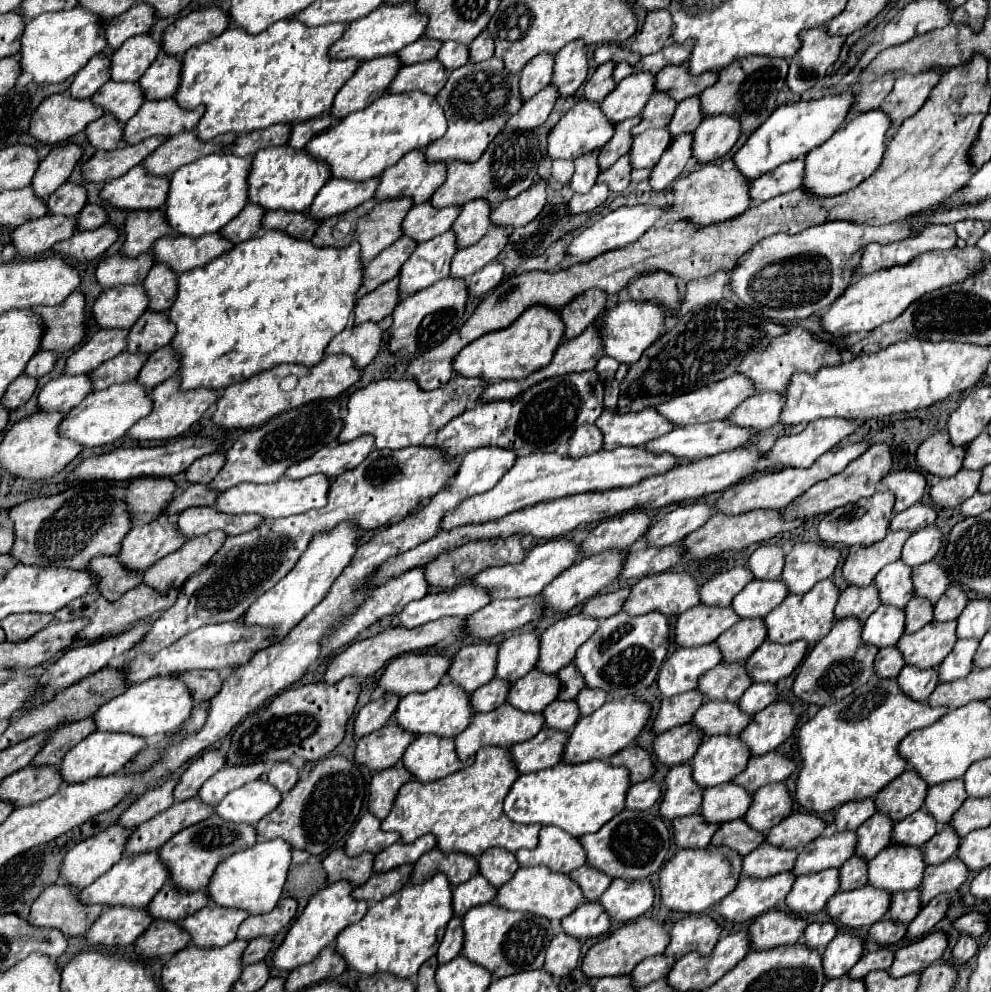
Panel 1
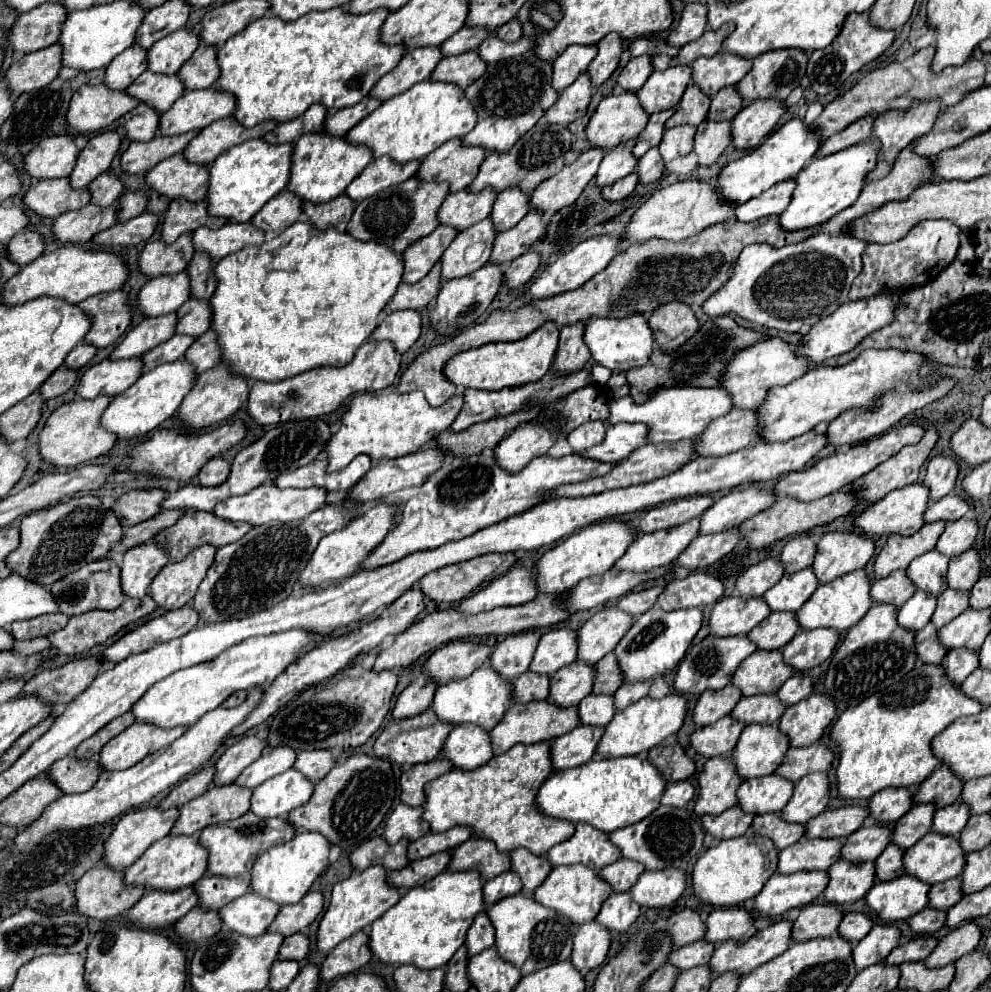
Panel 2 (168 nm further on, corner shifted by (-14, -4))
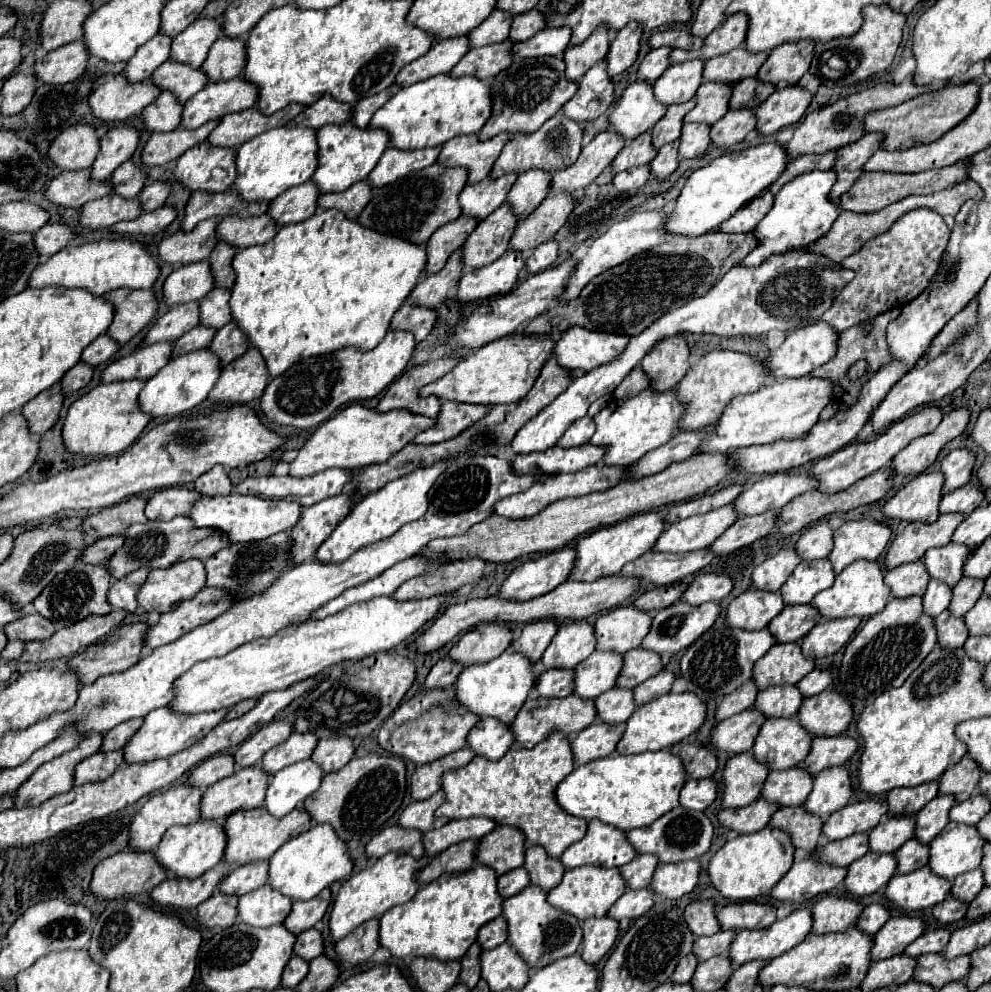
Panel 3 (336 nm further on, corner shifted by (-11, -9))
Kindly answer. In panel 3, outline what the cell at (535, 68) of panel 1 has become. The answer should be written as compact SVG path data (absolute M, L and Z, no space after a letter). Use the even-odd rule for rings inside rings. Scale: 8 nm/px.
M598 27L584 43L576 47L568 47L564 53L566 61L566 77L572 81L578 81L584 77L584 73L600 59L606 57L608 47L610 47L610 31L608 27Z

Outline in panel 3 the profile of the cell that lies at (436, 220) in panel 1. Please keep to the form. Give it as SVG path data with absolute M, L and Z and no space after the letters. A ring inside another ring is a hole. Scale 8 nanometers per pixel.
M502 175L500 179L482 179L480 183L470 183L460 193L460 205L466 215L474 215L478 219L488 217L494 209L498 209L508 191L512 189L518 175Z

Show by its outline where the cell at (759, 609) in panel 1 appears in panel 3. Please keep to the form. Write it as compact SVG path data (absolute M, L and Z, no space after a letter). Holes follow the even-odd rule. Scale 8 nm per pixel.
M826 559L818 561L802 561L794 573L788 577L788 581L782 585L782 597L786 605L794 605L796 601L812 601L812 597L826 587L830 587L836 579L836 573L832 573L832 563Z

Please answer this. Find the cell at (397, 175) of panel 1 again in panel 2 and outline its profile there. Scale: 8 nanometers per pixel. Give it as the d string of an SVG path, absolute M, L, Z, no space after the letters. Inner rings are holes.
M461 140L445 142L439 146L439 150L433 150L421 160L415 178L421 182L447 182L449 194L455 194L475 180L485 154L487 152L479 146L461 146Z

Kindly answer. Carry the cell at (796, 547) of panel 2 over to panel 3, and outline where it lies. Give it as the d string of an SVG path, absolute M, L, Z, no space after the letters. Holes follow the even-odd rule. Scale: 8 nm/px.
M814 523L808 527L800 541L796 543L796 551L804 561L814 561L828 557L832 551L832 527L830 523Z

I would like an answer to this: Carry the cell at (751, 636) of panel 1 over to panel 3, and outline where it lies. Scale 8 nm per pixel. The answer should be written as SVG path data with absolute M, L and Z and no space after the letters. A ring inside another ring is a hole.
M786 605L768 625L770 633L778 643L800 641L816 623L820 623L820 613L812 605Z

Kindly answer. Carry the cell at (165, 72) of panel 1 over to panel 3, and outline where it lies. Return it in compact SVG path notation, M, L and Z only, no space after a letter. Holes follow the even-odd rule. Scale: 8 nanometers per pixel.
M222 35L212 45L202 69L210 81L240 77L240 71L244 71L244 39Z

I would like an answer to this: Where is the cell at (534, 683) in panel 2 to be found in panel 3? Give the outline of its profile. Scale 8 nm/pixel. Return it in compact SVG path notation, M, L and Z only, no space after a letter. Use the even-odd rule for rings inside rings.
M550 669L538 677L536 695L540 697L568 697L572 695L574 669Z

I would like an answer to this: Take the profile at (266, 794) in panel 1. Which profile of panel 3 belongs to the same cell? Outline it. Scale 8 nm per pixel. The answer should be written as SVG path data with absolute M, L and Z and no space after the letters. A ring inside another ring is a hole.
M312 759L280 769L276 775L272 775L268 785L268 813L274 817L284 817L292 809L300 807L306 797L310 797L320 787L322 777L324 771L320 771L320 765L312 763Z

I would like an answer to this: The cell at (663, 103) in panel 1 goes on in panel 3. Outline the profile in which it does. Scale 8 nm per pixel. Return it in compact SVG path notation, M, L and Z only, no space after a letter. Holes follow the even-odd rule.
M702 83L698 89L698 105L684 117L684 121L698 121L714 125L718 119L722 119L724 113L728 113L728 97L732 97L732 85L724 83Z

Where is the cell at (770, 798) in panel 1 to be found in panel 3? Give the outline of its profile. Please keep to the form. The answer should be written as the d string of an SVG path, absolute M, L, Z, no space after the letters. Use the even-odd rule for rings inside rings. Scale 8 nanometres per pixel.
M828 767L814 779L814 789L808 795L804 807L820 817L828 817L834 811L848 805L854 793L852 775L848 767Z

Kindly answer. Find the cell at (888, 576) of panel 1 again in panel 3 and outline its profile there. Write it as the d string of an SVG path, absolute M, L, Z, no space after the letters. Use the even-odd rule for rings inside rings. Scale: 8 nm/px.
M948 543L942 547L928 549L924 555L924 563L928 573L934 579L946 581L950 587L954 587L962 579L964 559L970 555L970 549L962 543Z

